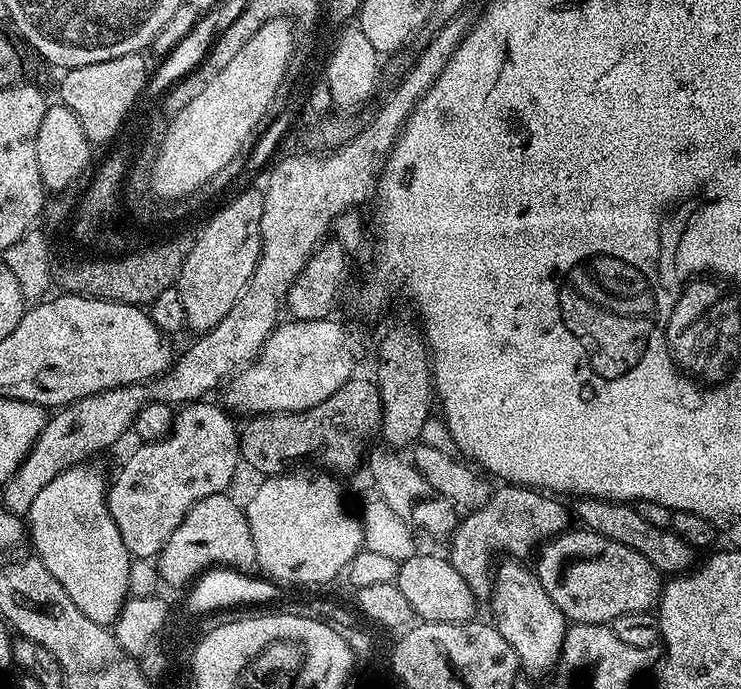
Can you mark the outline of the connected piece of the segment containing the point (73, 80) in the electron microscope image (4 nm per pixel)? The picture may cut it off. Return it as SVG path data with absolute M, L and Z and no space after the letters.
M131 52L110 58L106 62L69 68L61 75L64 77L60 80L59 99L67 108L74 110L78 122L82 122L82 130L86 130L86 138L94 146L111 145L120 136L120 127L123 126L128 111L135 106L140 91L145 91L150 67L142 57L140 52Z

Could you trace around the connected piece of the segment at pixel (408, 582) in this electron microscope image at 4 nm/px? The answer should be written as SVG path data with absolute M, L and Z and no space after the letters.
M417 554L411 556L409 560L399 561L400 569L396 575L394 583L398 590L406 597L406 602L410 602L413 613L421 621L427 622L462 622L473 619L472 612L478 607L478 601L470 586L462 582L462 574L454 570L454 566L443 555L423 556Z

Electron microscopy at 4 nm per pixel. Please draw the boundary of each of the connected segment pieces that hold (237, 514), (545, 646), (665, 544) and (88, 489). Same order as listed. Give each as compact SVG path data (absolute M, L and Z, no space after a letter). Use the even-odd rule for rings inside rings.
M221 494L199 500L188 511L178 530L170 534L158 557L160 579L165 585L191 585L201 573L217 566L236 569L242 573L251 573L257 567L248 513L241 505L239 508L230 497L231 495Z
M504 558L495 565L494 583L492 586L491 619L496 629L514 646L516 655L520 658L523 671L548 672L555 669L562 650L562 642L566 631L566 617L558 606L546 594L542 582L534 575L533 569L527 563L516 558Z
M580 498L575 501L574 516L581 520L583 527L589 532L597 532L614 542L622 542L622 546L630 546L630 550L638 550L650 566L657 568L665 577L671 578L684 574L693 567L694 550L678 534L667 528L659 528L642 518L639 507L618 500L593 500ZM576 504L576 508L575 508Z
M72 465L48 482L35 495L26 522L35 555L62 582L79 612L91 621L110 626L129 595L132 557L110 514L108 480L96 467L88 465Z

